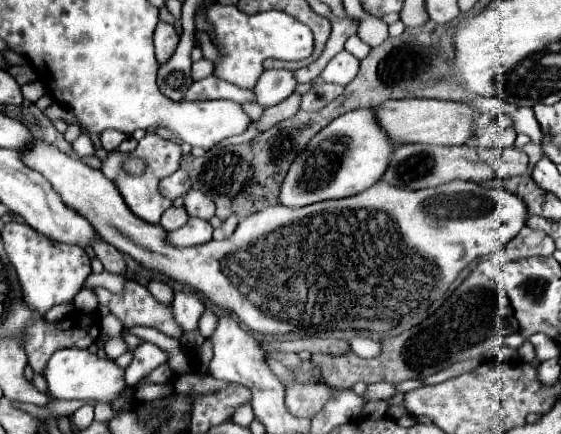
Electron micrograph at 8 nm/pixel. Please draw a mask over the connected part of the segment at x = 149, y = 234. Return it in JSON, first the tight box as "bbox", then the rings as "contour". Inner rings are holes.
{"bbox":[21,142,525,336],"contour":[[[35,142],[33,150],[21,156],[29,168],[37,170],[53,184],[67,206],[85,216],[97,234],[119,252],[131,256],[149,272],[163,274],[201,292],[215,306],[233,312],[249,330],[273,336],[291,332],[299,336],[315,336],[333,330],[389,332],[425,312],[431,298],[441,298],[469,262],[505,246],[525,226],[525,204],[501,188],[455,180],[437,188],[411,192],[377,182],[351,198],[325,200],[303,208],[271,206],[241,220],[229,238],[179,248],[167,240],[163,226],[137,218],[129,206],[125,206],[117,186],[113,186],[101,170],[95,170],[79,158],[67,156],[45,142]]]}

